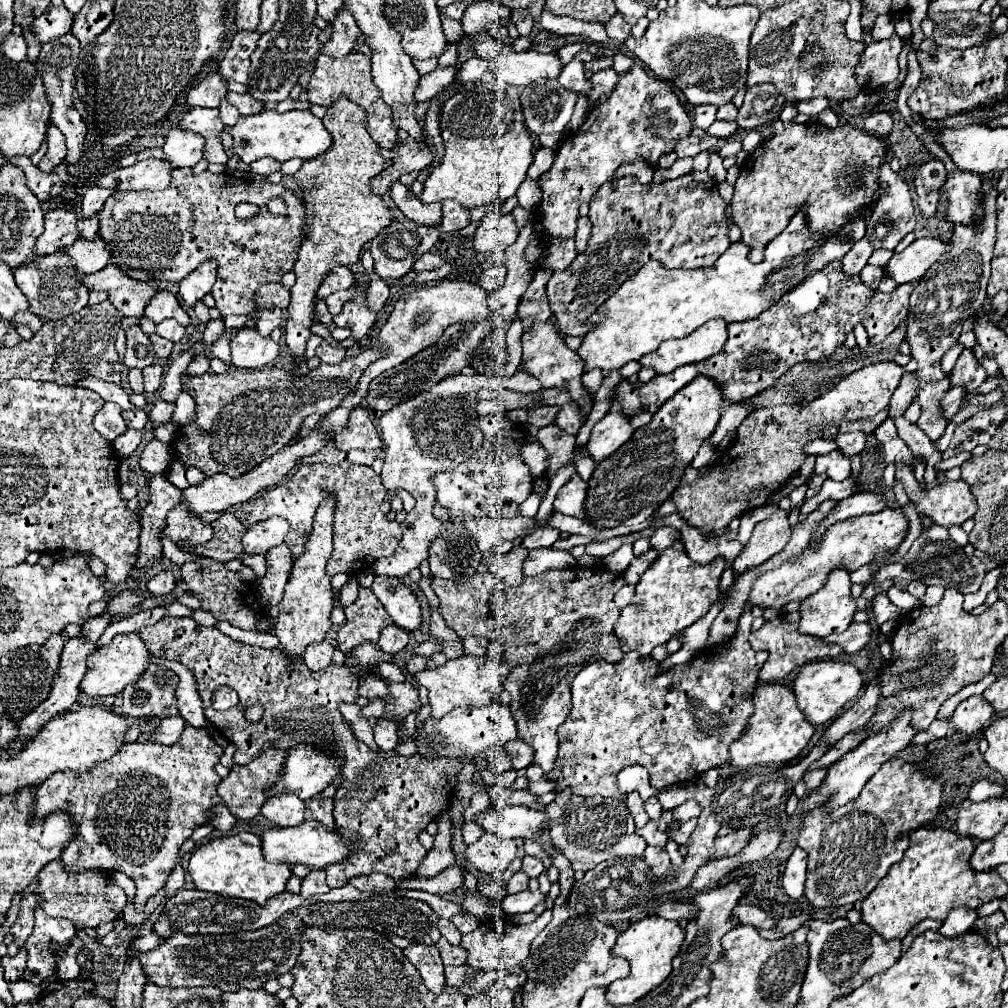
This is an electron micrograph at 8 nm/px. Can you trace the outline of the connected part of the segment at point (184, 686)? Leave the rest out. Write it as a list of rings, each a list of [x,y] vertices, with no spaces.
[[[155,659],[153,663],[165,665],[171,671],[175,671],[179,675],[181,681],[181,691],[177,691],[177,705],[179,705],[179,713],[187,719],[187,723],[195,729],[205,729],[207,727],[207,717],[203,715],[203,707],[201,707],[201,699],[199,693],[195,689],[195,679],[191,675],[191,671],[185,665],[179,665],[177,661],[169,661],[169,659]]]

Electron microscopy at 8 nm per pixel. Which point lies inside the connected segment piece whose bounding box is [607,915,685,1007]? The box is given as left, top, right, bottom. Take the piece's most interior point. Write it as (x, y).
(651, 944)

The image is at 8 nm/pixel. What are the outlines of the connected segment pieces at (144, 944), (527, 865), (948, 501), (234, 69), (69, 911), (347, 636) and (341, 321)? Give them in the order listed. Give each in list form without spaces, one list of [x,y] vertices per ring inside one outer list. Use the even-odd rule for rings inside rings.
[[[145,933],[145,935],[141,935],[141,937],[137,937],[135,941],[131,941],[131,947],[135,949],[135,951],[151,951],[151,949],[155,949],[157,945],[159,945],[161,941],[159,941],[159,937],[155,935],[155,933]]]
[[[525,855],[525,859],[523,859],[523,867],[521,867],[521,869],[527,871],[527,875],[533,879],[533,877],[539,877],[541,871],[543,871],[545,867],[543,867],[541,859],[537,859],[537,857],[533,857],[533,855]]]
[[[897,465],[895,477],[903,481],[905,491],[915,503],[917,511],[921,515],[931,515],[933,523],[945,527],[963,525],[977,513],[977,501],[963,479],[948,480],[946,486],[935,486],[925,491],[915,479],[913,471],[905,465]]]
[[[237,33],[231,39],[231,45],[223,51],[219,61],[219,73],[227,79],[235,79],[241,85],[247,85],[247,71],[249,71],[249,55],[255,49],[261,33]]]
[[[55,859],[43,867],[37,877],[35,895],[39,897],[41,909],[49,917],[65,917],[77,927],[97,927],[101,923],[113,921],[127,903],[123,889],[115,883],[111,873],[101,871],[81,871],[81,873],[67,873],[61,859]]]
[[[361,589],[357,601],[351,607],[345,607],[345,615],[347,621],[337,631],[337,647],[345,655],[351,655],[351,651],[363,641],[377,643],[381,629],[393,625],[393,619],[371,589]]]
[[[357,281],[355,283],[357,293],[353,299],[349,299],[343,307],[343,313],[333,317],[333,323],[337,327],[349,327],[355,339],[361,339],[373,325],[375,325],[375,311],[369,311],[367,305],[367,287],[369,281]]]

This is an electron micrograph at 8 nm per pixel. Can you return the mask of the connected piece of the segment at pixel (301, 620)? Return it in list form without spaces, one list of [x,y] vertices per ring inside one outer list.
[[[325,497],[315,513],[313,531],[309,535],[303,555],[293,559],[293,569],[285,585],[285,595],[277,605],[281,611],[273,627],[273,633],[281,641],[279,649],[289,653],[291,657],[301,657],[307,645],[323,641],[327,631],[331,629],[329,615],[333,609],[333,591],[331,591],[331,577],[325,573],[325,565],[333,551],[333,515],[335,515],[335,499]]]

